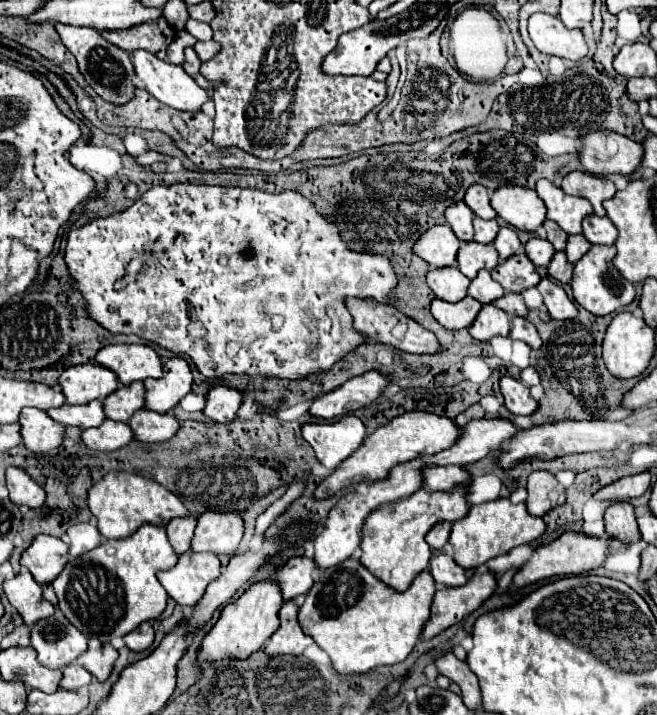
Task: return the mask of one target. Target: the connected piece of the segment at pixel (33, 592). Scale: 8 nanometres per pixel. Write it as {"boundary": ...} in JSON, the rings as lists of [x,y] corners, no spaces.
{"boundary":[[[21,570],[15,578],[3,584],[5,596],[11,606],[23,616],[27,626],[33,626],[37,620],[49,618],[55,612],[55,606],[43,598],[41,586],[31,578],[31,572]]]}

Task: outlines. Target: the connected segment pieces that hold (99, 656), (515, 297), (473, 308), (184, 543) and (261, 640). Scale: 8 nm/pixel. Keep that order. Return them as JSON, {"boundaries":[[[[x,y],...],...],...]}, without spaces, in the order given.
{"boundaries":[[[[91,638],[89,648],[85,654],[77,658],[77,662],[89,670],[99,682],[105,682],[113,670],[113,662],[117,660],[119,652],[111,644],[101,644],[99,640]]],[[[505,294],[503,298],[499,298],[499,302],[493,302],[497,308],[505,310],[509,316],[527,316],[529,308],[525,306],[521,294]]],[[[471,296],[463,298],[463,302],[457,302],[457,304],[443,302],[437,298],[431,304],[431,314],[435,316],[435,320],[449,330],[469,328],[475,322],[479,310],[481,310],[479,302],[475,302],[475,298]]],[[[185,516],[185,518],[173,518],[165,528],[167,528],[167,538],[175,550],[175,554],[185,554],[191,548],[191,538],[195,530],[195,516]]],[[[275,580],[253,584],[241,598],[233,604],[227,604],[217,620],[217,624],[205,634],[199,646],[197,664],[219,662],[225,658],[249,658],[255,650],[261,650],[267,638],[279,628],[279,606],[283,606],[283,598],[279,594],[279,586]]]]}

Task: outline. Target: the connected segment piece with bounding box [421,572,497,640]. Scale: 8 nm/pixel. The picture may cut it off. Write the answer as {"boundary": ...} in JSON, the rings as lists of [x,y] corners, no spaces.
{"boundary":[[[491,572],[473,574],[465,586],[435,590],[431,604],[431,618],[421,630],[421,638],[429,640],[445,628],[461,622],[467,614],[477,610],[495,590],[497,580]]]}

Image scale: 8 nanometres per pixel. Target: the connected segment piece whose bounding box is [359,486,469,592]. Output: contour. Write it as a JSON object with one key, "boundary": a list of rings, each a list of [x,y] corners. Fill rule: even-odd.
{"boundary":[[[423,488],[417,490],[411,498],[383,506],[367,516],[361,528],[361,550],[363,556],[359,562],[381,582],[391,586],[395,592],[405,592],[413,578],[427,570],[427,562],[431,558],[431,548],[425,542],[425,534],[443,520],[455,522],[461,520],[467,512],[467,488],[455,488],[451,492],[425,492]]]}

